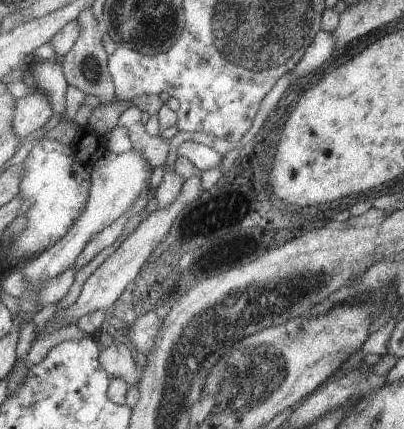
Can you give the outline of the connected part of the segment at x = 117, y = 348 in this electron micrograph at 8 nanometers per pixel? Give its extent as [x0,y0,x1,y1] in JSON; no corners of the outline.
[101,344,144,386]

